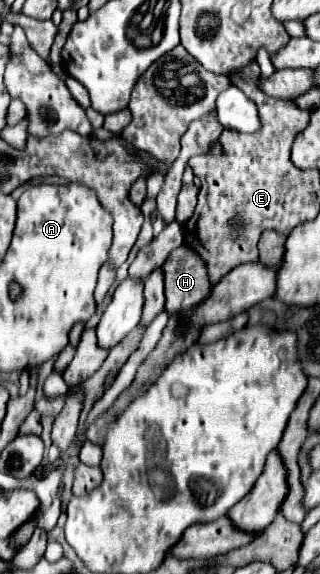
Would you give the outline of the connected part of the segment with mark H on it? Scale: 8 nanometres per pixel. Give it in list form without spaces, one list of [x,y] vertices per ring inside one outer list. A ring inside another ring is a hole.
[[[189,246],[173,250],[161,270],[165,276],[165,310],[169,314],[189,310],[209,294],[211,284],[205,262]]]

